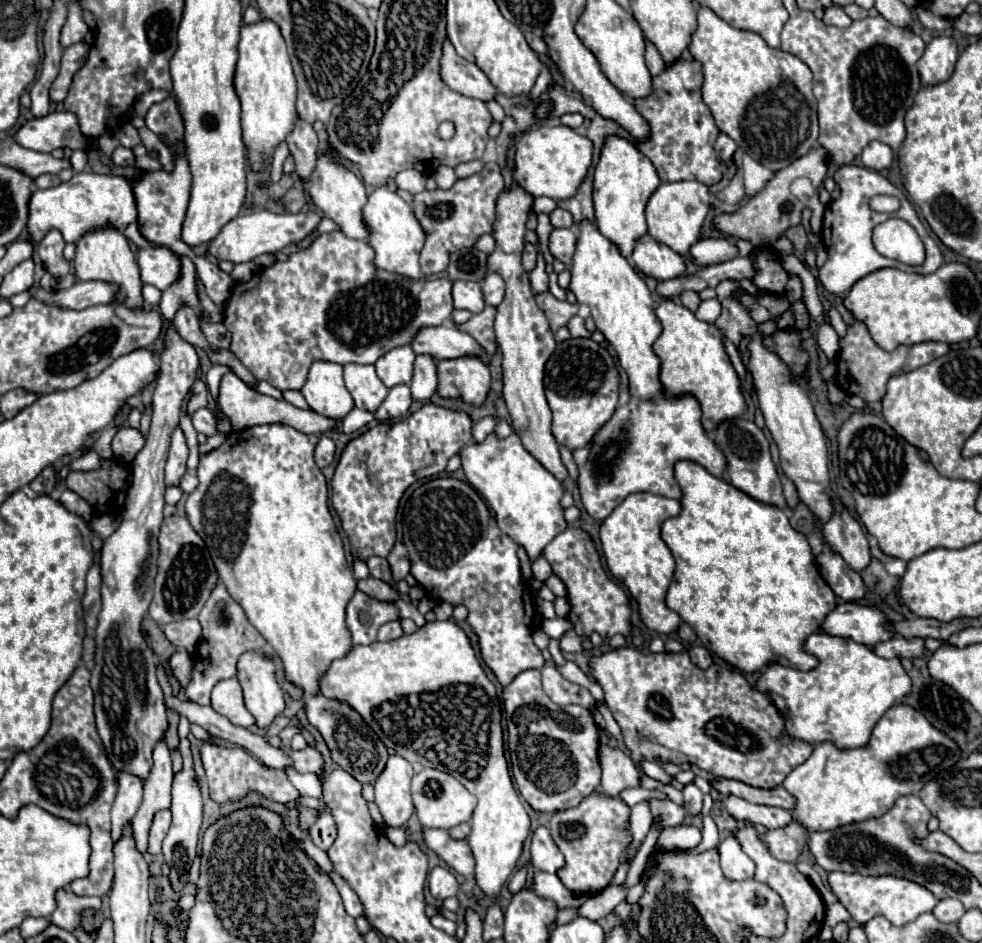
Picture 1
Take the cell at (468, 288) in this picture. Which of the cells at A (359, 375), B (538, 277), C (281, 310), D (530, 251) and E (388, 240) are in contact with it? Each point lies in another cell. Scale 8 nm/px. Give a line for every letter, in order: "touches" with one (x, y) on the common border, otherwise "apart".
A: apart
B: apart
C: touches (451, 295)
D: apart
E: apart

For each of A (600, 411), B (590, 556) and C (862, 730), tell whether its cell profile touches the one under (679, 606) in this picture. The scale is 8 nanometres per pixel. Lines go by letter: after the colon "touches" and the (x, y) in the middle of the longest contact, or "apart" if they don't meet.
A: apart
B: apart
C: touches (804, 651)

